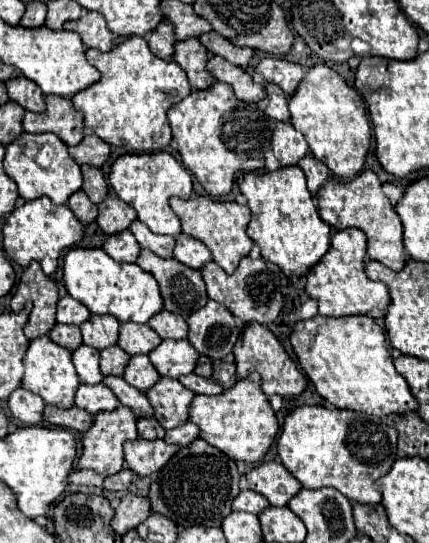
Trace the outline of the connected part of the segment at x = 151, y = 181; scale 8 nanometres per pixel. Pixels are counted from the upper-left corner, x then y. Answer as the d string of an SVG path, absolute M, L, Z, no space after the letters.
M146 152L146 154L124 154L110 170L110 186L114 192L138 212L138 220L144 222L154 234L176 236L182 232L180 218L172 212L168 200L178 196L182 200L192 196L192 176L190 172L168 152Z

